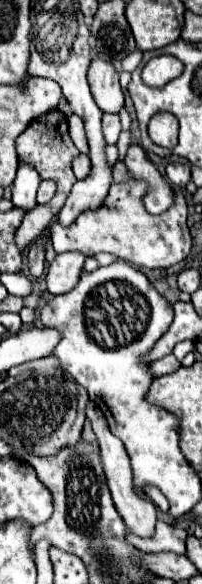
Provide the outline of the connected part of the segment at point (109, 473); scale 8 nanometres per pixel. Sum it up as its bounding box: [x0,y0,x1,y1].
[87,401,157,537]

